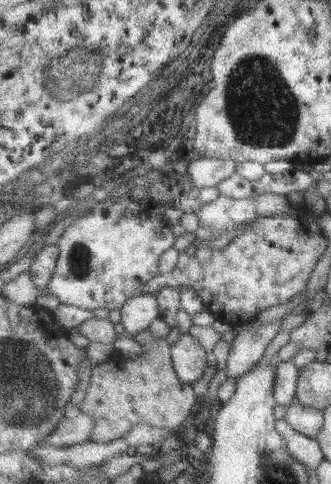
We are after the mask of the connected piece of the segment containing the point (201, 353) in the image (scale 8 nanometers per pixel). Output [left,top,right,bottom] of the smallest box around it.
[172,333,213,385]

